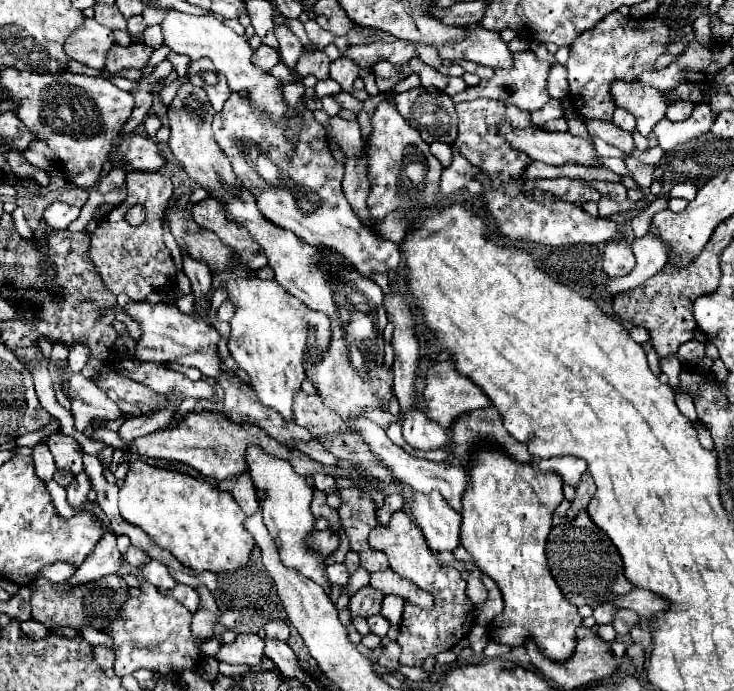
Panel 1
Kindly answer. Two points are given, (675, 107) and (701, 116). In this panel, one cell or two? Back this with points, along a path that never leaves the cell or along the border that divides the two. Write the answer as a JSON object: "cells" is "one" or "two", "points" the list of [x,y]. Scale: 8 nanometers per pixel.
{"cells":"two","points":[[665,118],[670,120],[670,122],[674,123],[684,121],[690,118],[697,104]]}

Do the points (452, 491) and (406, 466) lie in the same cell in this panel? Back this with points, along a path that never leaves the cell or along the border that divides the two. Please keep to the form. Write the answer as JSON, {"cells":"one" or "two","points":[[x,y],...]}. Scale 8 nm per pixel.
{"cells":"one","points":[[432,482]]}

